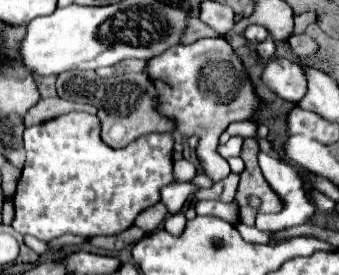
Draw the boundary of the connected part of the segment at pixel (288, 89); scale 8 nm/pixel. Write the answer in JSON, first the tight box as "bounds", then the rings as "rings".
{"bounds":[262,58,306,102],"rings":[[[272,58],[262,72],[262,84],[284,100],[298,102],[306,92],[306,78],[302,70],[286,58]]]}

